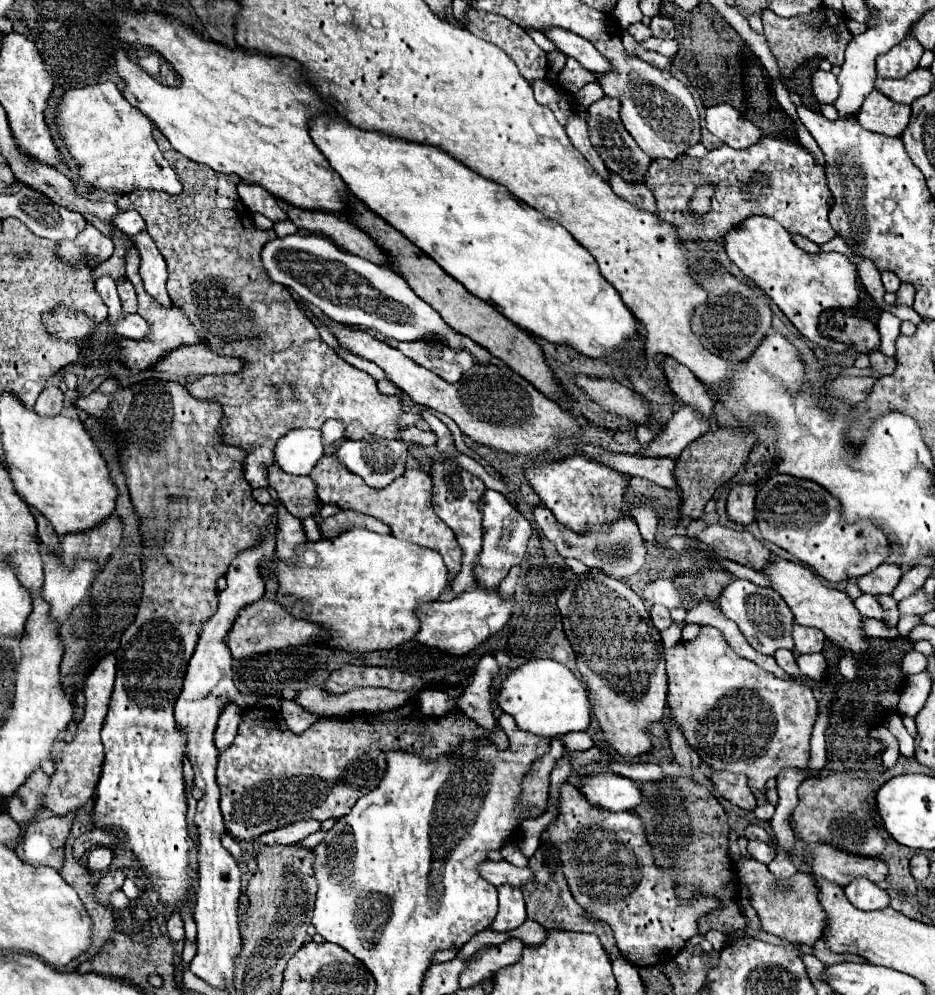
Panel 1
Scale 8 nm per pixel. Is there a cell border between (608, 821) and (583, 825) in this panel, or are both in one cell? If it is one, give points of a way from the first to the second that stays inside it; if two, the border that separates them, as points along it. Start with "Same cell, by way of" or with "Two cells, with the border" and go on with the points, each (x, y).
Same cell, by way of (596, 820)

